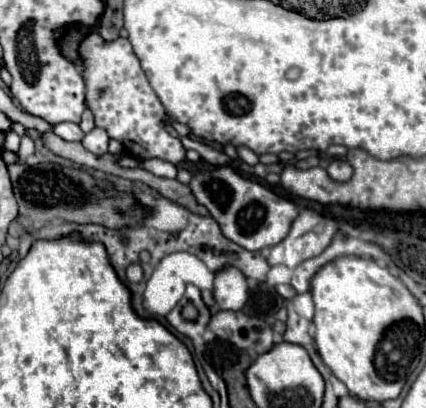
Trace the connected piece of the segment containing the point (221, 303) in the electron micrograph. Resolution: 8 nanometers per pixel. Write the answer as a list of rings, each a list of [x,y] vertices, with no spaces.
[[[233,266],[221,270],[221,274],[215,274],[213,296],[221,310],[241,310],[249,298],[247,278]]]

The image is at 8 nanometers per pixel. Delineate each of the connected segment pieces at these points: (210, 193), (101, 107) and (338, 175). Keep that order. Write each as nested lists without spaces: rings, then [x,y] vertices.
[[[213,166],[199,170],[193,174],[189,186],[197,202],[205,206],[211,218],[219,224],[223,236],[251,252],[279,244],[287,236],[293,220],[299,214],[293,202],[277,196],[259,182],[251,182],[243,178],[231,166]]]
[[[117,38],[89,48],[81,66],[87,70],[87,76],[83,76],[85,104],[95,116],[95,126],[107,130],[109,138],[125,144],[125,152],[137,160],[161,158],[171,164],[181,164],[185,160],[187,150],[179,138],[165,130],[165,124],[169,124],[167,112],[149,86],[127,38]]]
[[[333,160],[329,164],[327,172],[335,182],[347,182],[351,178],[351,174],[353,174],[353,168],[351,168],[351,164],[347,160]]]

